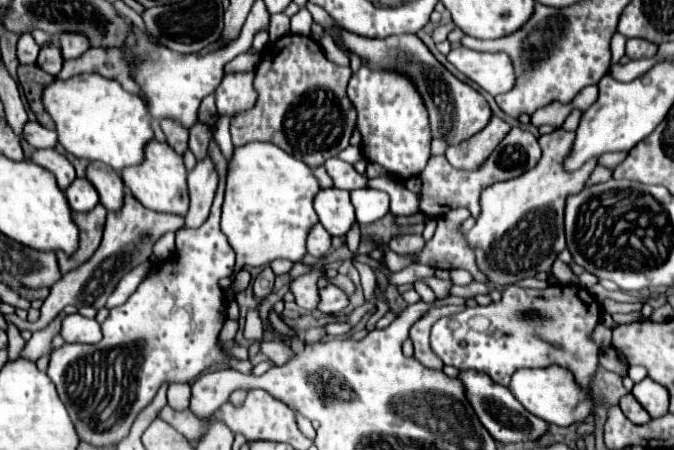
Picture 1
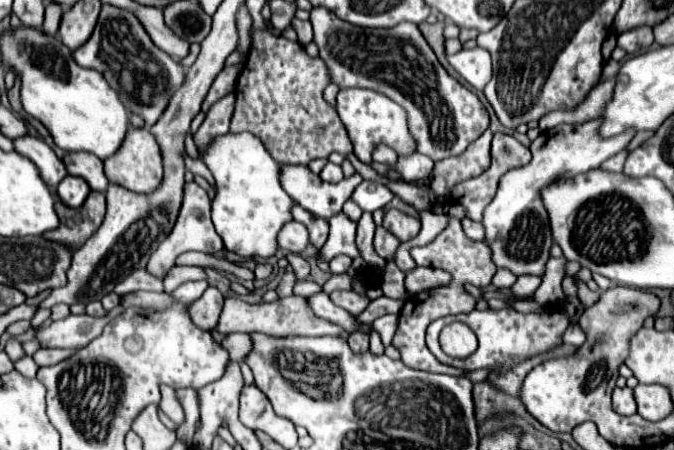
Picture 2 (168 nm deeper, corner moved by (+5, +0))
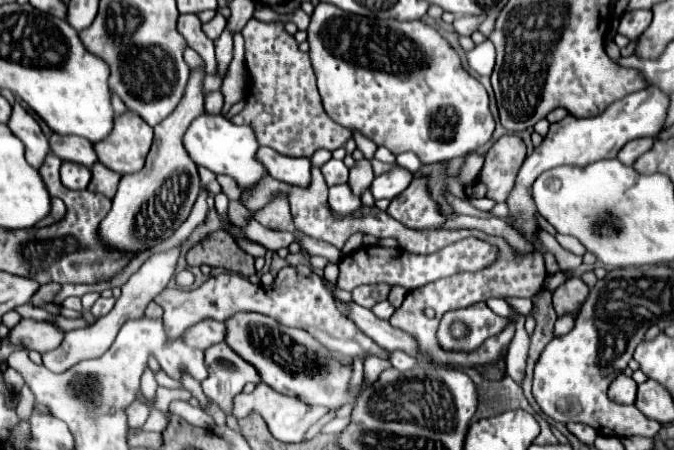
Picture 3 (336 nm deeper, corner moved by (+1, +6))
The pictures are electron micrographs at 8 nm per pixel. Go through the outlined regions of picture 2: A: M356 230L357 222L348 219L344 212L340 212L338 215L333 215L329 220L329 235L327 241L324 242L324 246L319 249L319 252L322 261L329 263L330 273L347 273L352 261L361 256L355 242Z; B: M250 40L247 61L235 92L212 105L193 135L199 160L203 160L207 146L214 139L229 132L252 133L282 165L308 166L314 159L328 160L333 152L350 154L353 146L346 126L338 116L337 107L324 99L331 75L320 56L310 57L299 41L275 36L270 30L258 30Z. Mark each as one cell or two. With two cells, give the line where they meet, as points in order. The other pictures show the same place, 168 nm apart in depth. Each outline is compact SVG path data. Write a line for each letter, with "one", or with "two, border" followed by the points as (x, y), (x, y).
A: two, border (353, 259), (345, 254), (338, 254), (329, 263)
B: two, border (235, 92), (233, 111), (228, 124), (229, 131)

